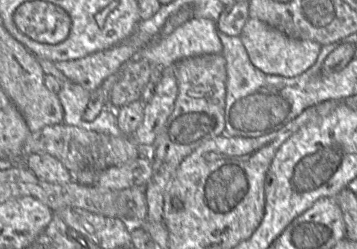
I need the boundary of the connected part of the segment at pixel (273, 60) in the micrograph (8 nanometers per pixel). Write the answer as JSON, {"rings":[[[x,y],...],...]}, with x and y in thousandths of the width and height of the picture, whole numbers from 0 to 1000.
{"rings":[[[695,72],[672,141],[703,253],[745,297],[821,309],[863,281],[888,241],[902,181],[874,161],[810,153],[717,72]]]}

